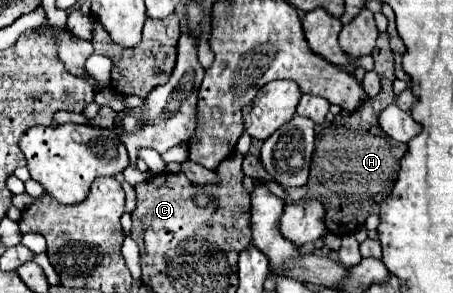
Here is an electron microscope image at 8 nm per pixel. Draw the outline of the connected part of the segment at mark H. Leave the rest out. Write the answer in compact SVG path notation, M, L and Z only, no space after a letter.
M387 32L379 34L377 46L371 56L375 60L375 72L381 76L379 96L367 98L351 114L335 116L333 124L319 132L307 186L285 190L289 198L319 198L325 204L327 228L331 234L337 236L355 232L359 226L363 226L369 214L379 212L381 202L391 194L391 188L399 172L399 162L407 154L407 144L399 144L393 138L387 138L387 134L383 134L381 126L377 124L381 110L385 110L389 104L395 104L395 70Z

